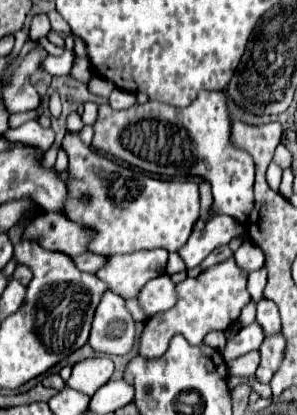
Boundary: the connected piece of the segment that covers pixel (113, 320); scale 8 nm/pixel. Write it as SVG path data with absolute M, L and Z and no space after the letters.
M107 290L107 292L103 294L97 310L95 310L89 344L91 344L95 350L103 352L103 354L111 354L111 356L113 356L113 354L127 354L127 352L131 350L133 342L135 342L135 322L133 322L133 318L131 318L131 314L125 310L125 300L123 300L119 294Z

